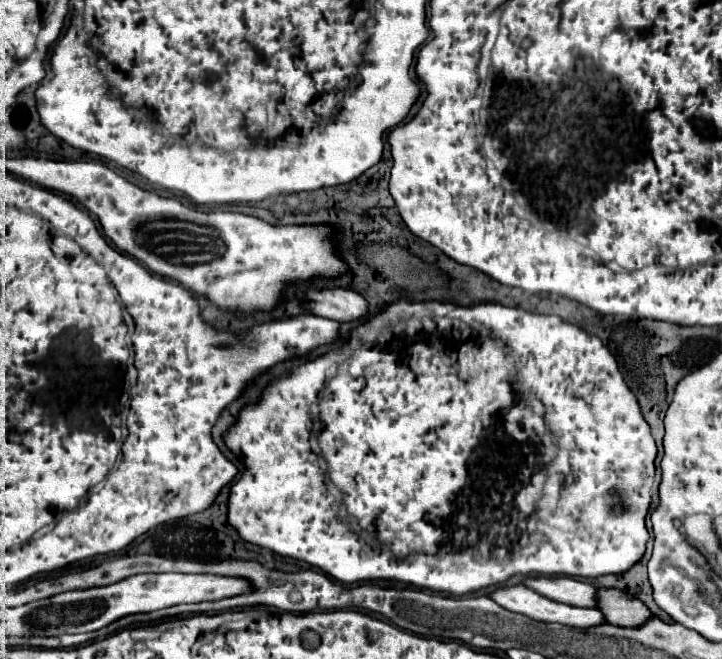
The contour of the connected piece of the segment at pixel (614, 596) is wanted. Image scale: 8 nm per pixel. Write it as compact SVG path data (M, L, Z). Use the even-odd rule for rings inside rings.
M597 588L597 608L605 616L609 624L617 626L637 626L645 616L651 616L647 606L633 598L631 594L623 590L613 590L613 588Z

